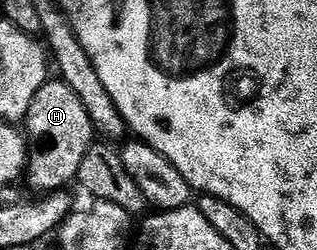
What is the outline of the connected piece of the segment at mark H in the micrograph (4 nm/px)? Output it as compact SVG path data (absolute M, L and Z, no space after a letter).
M50 79L31 99L31 107L23 122L27 137L35 146L35 152L29 158L27 181L41 195L48 195L64 190L65 185L73 185L77 179L79 163L83 163L83 155L95 143L95 130L91 123L91 115L87 115L87 107L79 103L79 95L67 87L60 79Z

